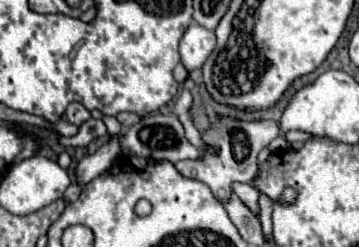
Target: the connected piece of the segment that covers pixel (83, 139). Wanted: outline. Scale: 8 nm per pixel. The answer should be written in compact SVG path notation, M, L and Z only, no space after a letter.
M89 119L79 127L77 135L63 137L57 133L57 139L63 147L87 147L95 137L101 137L101 135L105 135L105 123L97 119Z

